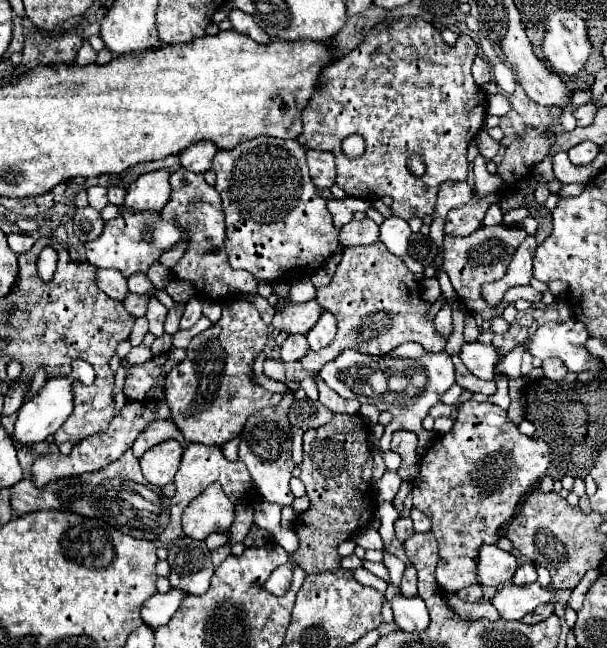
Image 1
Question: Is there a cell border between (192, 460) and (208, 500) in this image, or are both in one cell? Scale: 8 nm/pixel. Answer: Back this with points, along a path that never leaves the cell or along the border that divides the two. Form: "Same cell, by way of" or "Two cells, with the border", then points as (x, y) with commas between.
Two cells, with the border (184, 534), (182, 528), (182, 514), (184, 510), (209, 485), (213, 483), (221, 484), (227, 497), (236, 506)

